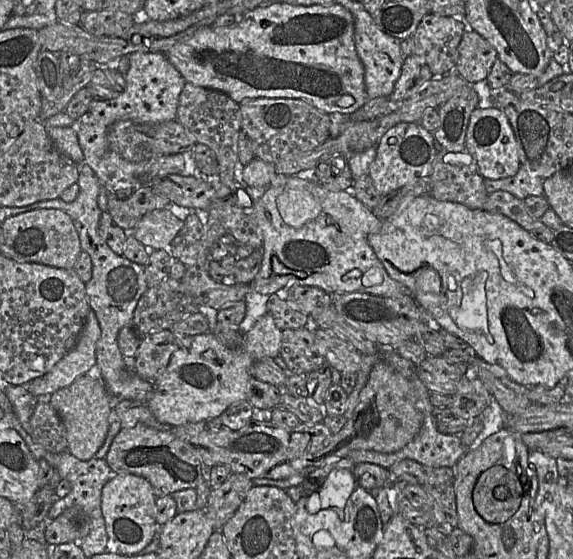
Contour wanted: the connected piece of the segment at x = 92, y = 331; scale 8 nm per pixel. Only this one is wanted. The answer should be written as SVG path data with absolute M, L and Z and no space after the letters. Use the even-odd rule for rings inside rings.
M90 309L76 345L45 375L23 384L33 396L50 396L69 386L77 378L97 373L96 346L101 329L95 312Z

